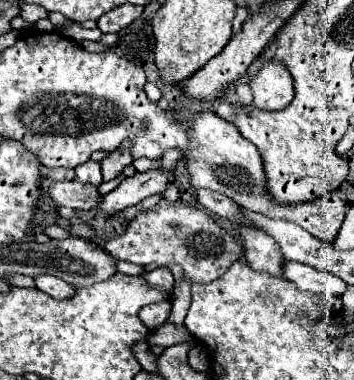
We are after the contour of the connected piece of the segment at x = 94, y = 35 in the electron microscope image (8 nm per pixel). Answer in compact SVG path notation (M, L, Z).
M74 24L69 28L62 31L62 34L69 37L77 42L83 40L89 40L98 42L101 39L102 33L98 28L95 29L85 29L81 27L80 24Z

